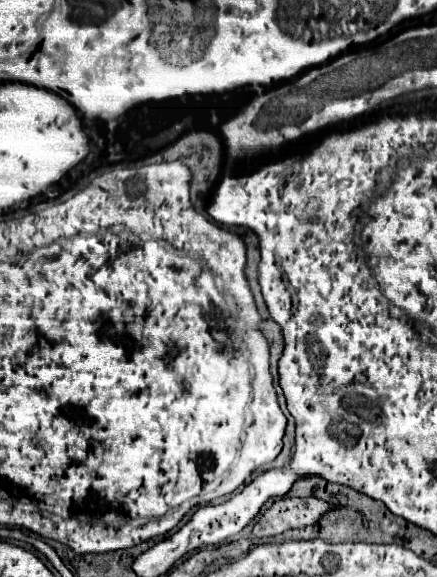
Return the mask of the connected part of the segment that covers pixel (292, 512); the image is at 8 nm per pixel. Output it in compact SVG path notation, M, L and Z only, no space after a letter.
M278 498L254 524L252 536L272 538L292 528L304 528L314 524L326 510L330 510L330 504L318 498Z

